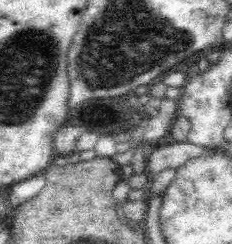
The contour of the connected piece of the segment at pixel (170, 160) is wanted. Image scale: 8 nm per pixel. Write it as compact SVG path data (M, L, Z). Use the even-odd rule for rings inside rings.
M182 142L182 144L168 144L164 148L155 148L146 160L146 173L158 174L168 168L178 170L180 166L186 166L192 158L204 158L210 156L209 151L198 146Z

